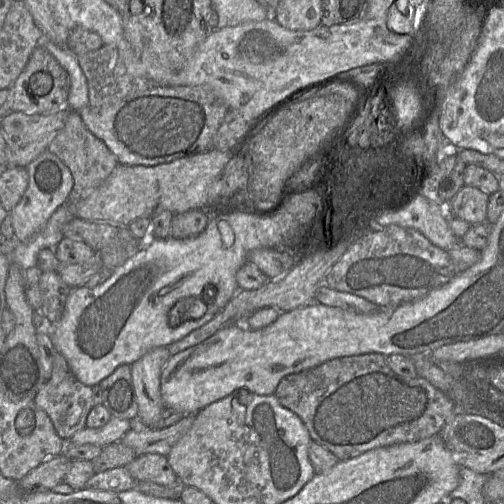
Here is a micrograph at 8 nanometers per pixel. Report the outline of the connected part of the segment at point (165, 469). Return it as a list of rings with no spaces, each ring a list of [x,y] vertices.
[[[157,453],[138,455],[124,467],[138,482],[150,481],[164,486],[178,483],[178,477],[170,466],[167,456]]]

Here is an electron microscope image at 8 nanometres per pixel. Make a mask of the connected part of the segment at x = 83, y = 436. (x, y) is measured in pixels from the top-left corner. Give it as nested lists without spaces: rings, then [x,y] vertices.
[[[111,417],[103,426],[97,428],[84,427],[72,435],[66,442],[76,445],[94,444],[100,447],[120,441],[131,428],[130,419]]]

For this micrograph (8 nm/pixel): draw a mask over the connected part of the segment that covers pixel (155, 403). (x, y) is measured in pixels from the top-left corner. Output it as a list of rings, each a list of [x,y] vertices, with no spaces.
[[[166,347],[148,351],[131,364],[132,380],[138,403],[137,418],[145,425],[153,424],[166,408],[160,393],[161,372],[171,357]]]

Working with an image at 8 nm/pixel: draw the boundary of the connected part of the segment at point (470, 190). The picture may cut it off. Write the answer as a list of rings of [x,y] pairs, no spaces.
[[[463,186],[449,202],[449,213],[471,225],[486,222],[489,195],[477,187]]]

